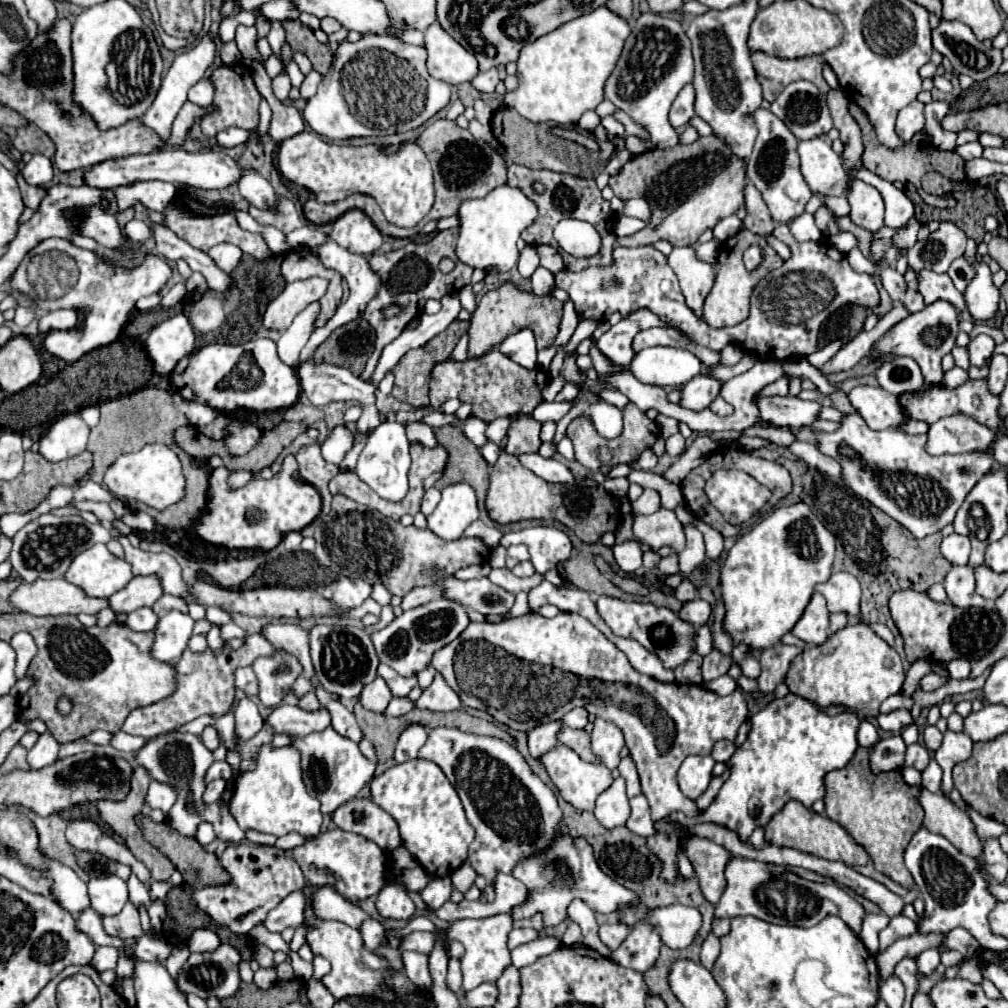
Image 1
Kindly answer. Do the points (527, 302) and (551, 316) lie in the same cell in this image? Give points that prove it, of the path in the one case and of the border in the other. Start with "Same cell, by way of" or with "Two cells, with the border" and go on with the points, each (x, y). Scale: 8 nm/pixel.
Same cell, by way of (538, 311)

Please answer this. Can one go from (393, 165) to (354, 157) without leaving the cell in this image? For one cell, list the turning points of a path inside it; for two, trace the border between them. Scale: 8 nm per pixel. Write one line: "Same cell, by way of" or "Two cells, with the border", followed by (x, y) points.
Same cell, by way of (372, 174)

